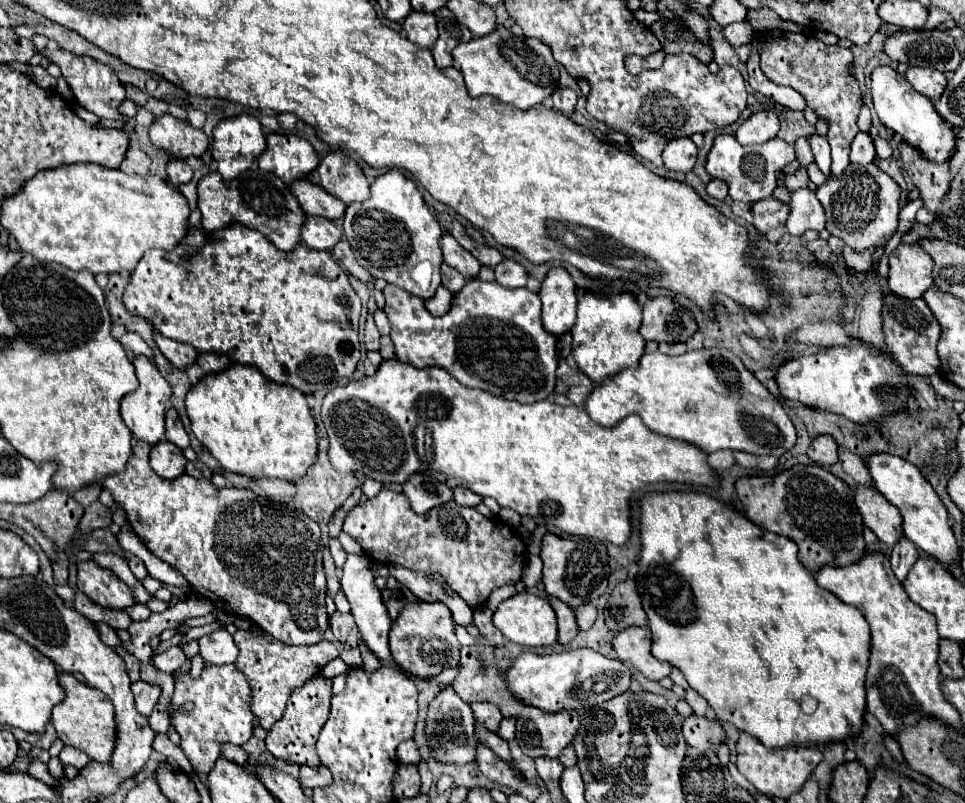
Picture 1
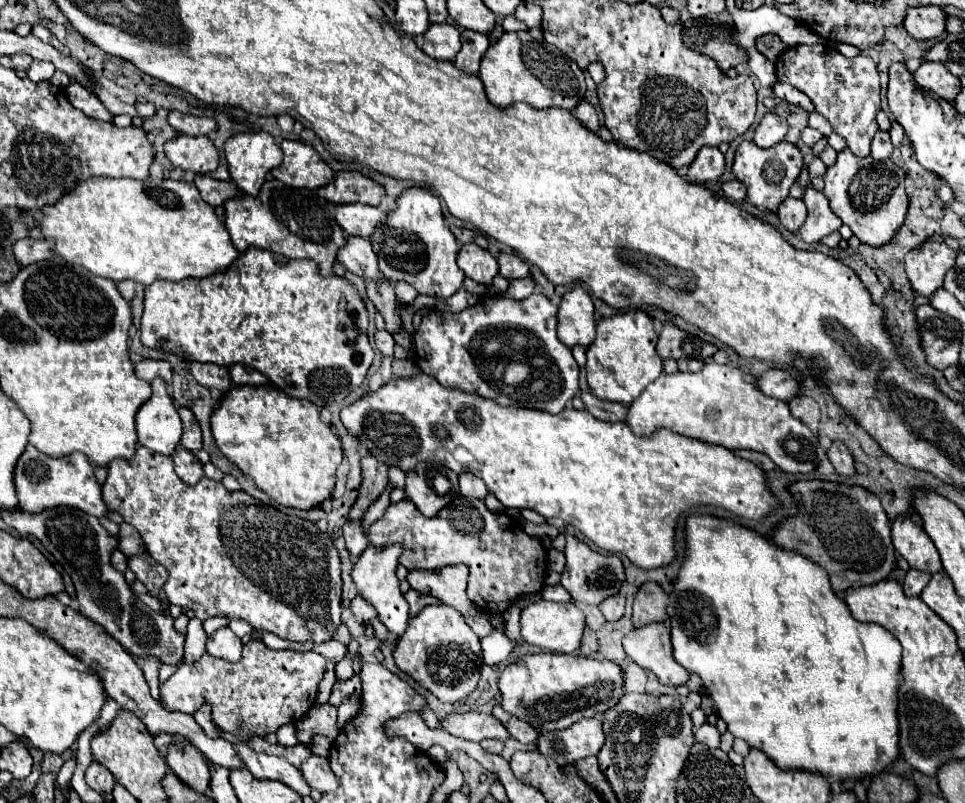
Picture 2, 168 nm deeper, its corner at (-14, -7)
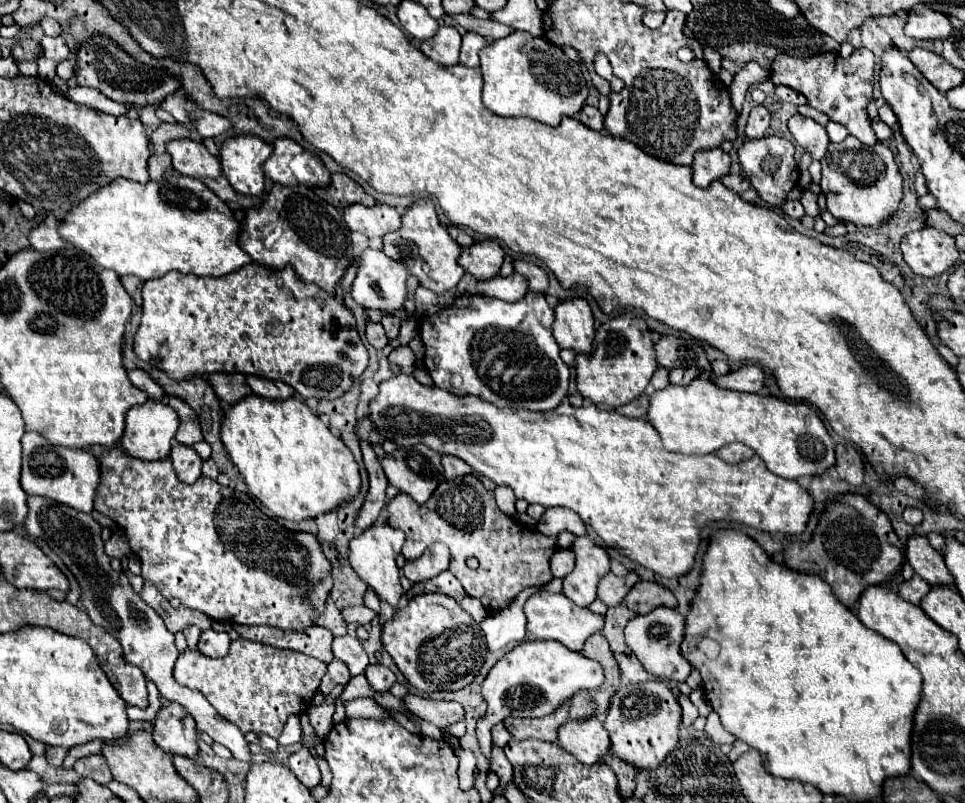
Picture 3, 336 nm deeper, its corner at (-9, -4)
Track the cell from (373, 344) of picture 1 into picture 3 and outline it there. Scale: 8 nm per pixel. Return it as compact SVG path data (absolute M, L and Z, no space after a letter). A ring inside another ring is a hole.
M368 322L368 324L366 324L366 340L368 340L376 350L382 350L382 348L386 346L386 342L388 342L382 324L372 324L372 322Z

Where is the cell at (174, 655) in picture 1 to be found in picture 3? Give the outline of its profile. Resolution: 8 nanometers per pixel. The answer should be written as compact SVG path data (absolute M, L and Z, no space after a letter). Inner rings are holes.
M190 625L183 631L183 633L185 635L188 648L195 650L201 635L201 630L194 625Z

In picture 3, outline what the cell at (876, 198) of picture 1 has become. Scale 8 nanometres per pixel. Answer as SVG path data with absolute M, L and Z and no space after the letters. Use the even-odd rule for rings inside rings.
M856 138L830 144L822 162L822 194L826 196L826 208L834 218L864 226L868 230L882 228L896 212L902 200L902 176L896 166L894 154L884 144L862 146Z

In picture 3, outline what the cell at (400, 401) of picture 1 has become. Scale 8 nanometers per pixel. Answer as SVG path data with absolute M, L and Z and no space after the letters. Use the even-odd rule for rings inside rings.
M400 374L380 384L380 392L370 400L368 410L376 434L396 442L400 448L426 444L440 454L464 460L474 472L490 478L496 486L512 488L514 496L524 498L528 504L570 508L584 524L592 526L604 544L666 578L682 576L692 568L700 542L698 530L710 520L742 522L764 532L800 534L812 510L810 494L794 480L772 474L758 456L740 464L728 464L716 452L702 456L668 452L662 450L652 426L644 418L626 418L594 404L574 408L570 402L562 402L550 412L496 408L480 398L456 396L438 386L424 386L414 376Z

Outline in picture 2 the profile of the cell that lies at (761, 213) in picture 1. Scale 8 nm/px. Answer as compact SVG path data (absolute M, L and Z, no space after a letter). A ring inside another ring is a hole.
M787 197L787 201L783 201L783 205L779 207L779 221L789 231L797 231L803 225L805 217L807 217L805 203L799 201L799 199Z

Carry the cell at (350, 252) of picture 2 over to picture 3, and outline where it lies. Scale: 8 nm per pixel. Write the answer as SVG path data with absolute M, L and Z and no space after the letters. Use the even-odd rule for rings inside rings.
M368 246L360 254L358 274L356 274L356 280L352 284L352 296L364 308L378 308L378 310L392 312L392 310L404 306L404 300L406 300L406 278L408 278L406 266L394 262L382 250L376 250L376 248Z

